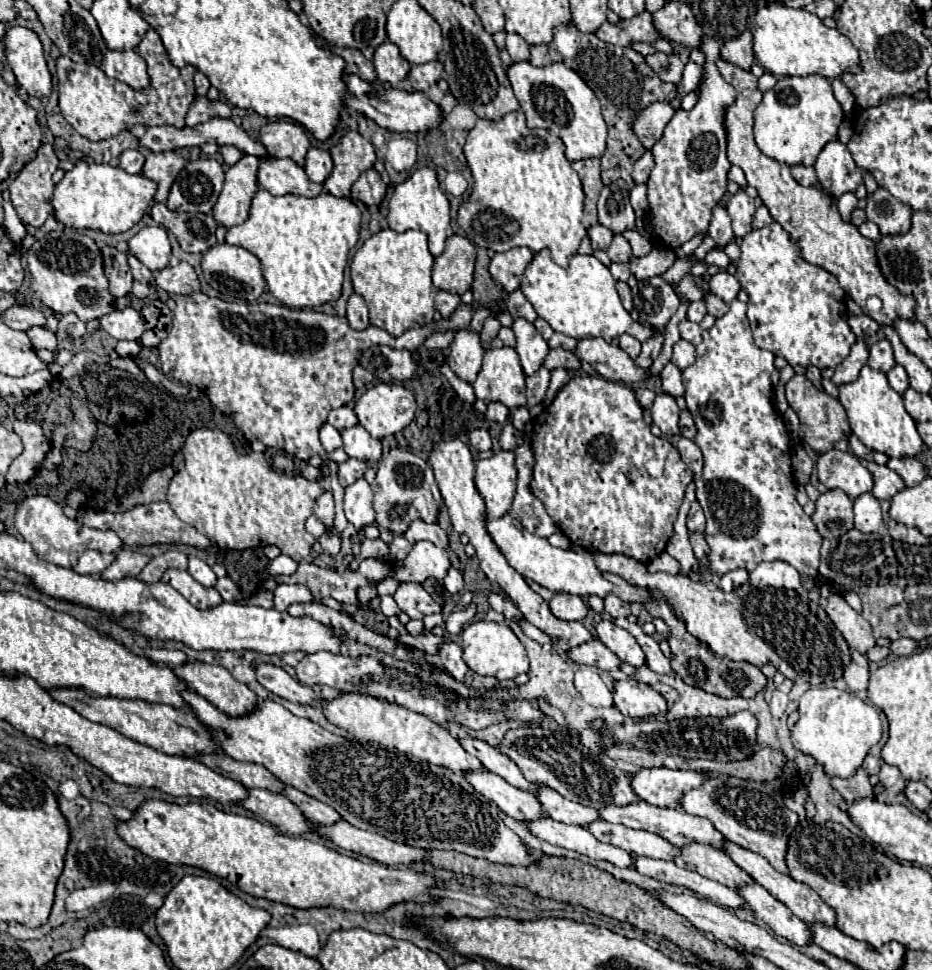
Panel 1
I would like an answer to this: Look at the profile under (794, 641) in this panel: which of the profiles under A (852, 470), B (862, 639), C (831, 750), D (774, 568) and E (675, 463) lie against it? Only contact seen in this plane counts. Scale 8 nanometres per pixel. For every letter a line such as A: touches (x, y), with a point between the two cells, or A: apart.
A: apart
B: touches (834, 624)
C: touches (822, 685)
D: touches (774, 587)
E: touches (621, 554)

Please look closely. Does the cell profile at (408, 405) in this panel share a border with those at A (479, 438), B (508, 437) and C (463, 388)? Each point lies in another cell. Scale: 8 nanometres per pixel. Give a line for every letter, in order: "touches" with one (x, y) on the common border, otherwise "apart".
A: apart
B: apart
C: apart

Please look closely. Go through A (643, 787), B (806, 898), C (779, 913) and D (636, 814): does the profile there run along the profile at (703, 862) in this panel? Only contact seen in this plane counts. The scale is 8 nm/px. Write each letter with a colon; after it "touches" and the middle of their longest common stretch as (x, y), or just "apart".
A: apart
B: touches (737, 865)
C: touches (743, 883)
D: touches (700, 842)

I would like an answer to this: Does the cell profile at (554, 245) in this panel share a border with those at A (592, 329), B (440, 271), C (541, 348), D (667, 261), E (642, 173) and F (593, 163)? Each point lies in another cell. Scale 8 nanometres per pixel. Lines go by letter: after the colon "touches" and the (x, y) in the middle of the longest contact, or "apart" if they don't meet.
A: touches (553, 259)
B: touches (469, 239)
C: apart
D: apart
E: apart
F: touches (583, 194)

